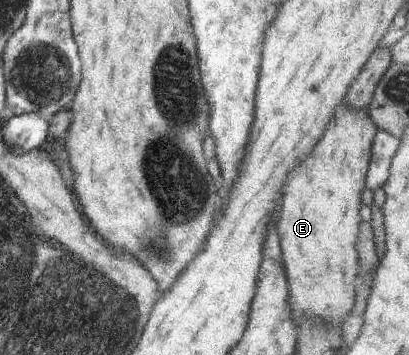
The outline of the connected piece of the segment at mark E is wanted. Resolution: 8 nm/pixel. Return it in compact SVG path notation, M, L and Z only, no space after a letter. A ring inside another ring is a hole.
M377 47L371 54L365 66L355 78L355 82L349 86L346 98L332 116L332 121L327 128L328 132L319 139L315 150L305 158L303 164L291 170L287 174L287 182L283 184L281 193L279 218L275 223L275 230L279 235L283 264L287 270L289 280L289 296L291 306L297 314L297 320L301 320L303 314L319 318L329 324L341 324L345 314L353 308L355 302L355 290L357 276L359 276L359 258L356 249L360 224L359 214L361 194L365 188L369 161L371 160L371 146L378 128L373 124L368 115L368 108L373 100L375 87L389 66L391 66L391 51L388 48Z

